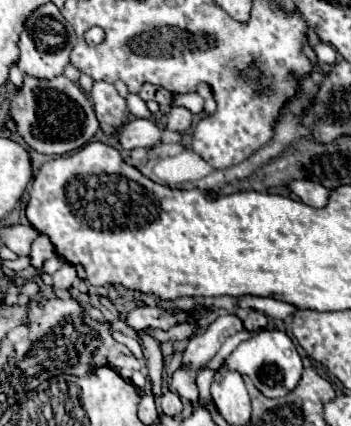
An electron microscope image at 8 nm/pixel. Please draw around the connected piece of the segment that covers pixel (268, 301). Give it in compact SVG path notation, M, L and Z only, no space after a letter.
M252 295L242 297L240 307L250 307L256 311L262 311L272 319L286 319L288 315L294 315L294 311L298 311L294 305L290 305L286 301L278 301L272 297L252 297Z

